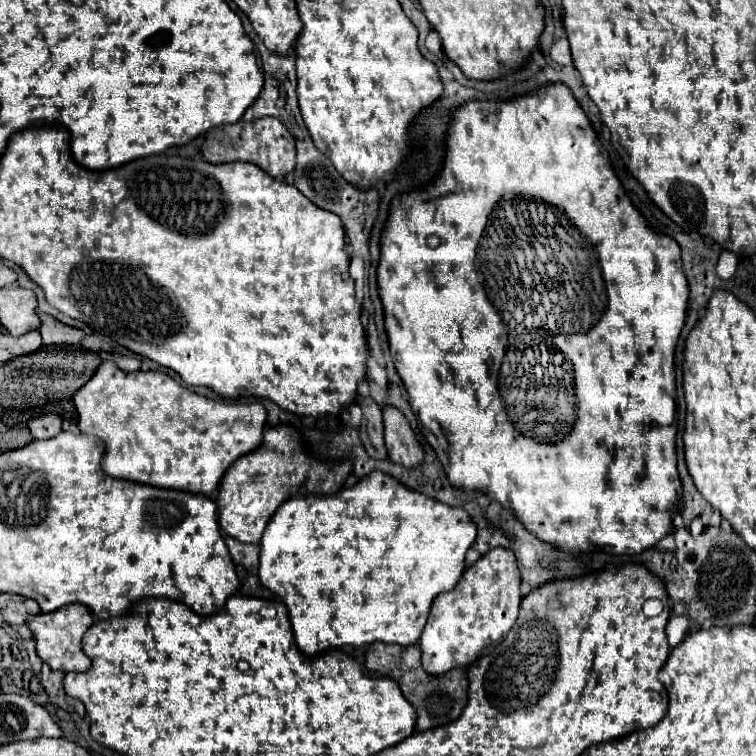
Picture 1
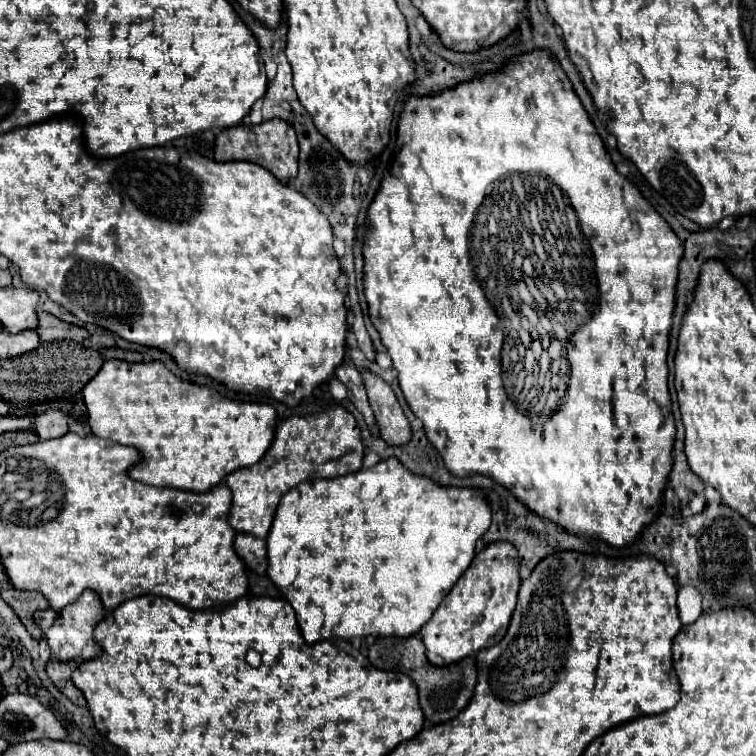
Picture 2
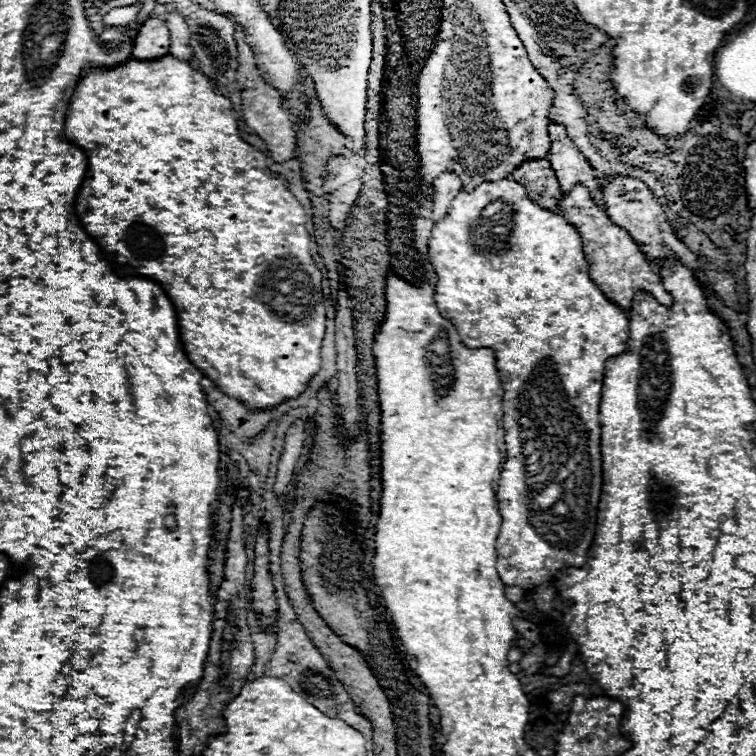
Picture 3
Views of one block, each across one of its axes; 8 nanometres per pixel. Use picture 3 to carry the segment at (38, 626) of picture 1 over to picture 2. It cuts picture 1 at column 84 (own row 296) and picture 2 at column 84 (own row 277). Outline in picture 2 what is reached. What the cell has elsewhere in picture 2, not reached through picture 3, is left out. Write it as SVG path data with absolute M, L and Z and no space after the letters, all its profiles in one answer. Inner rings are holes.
M86 590L74 604L68 604L62 610L40 610L34 618L36 624L40 626L40 630L44 632L44 636L48 638L48 644L52 648L52 654L58 660L90 660L102 654L102 646L98 646L98 642L94 640L94 626L104 618L106 608L100 600L100 596L94 590Z

